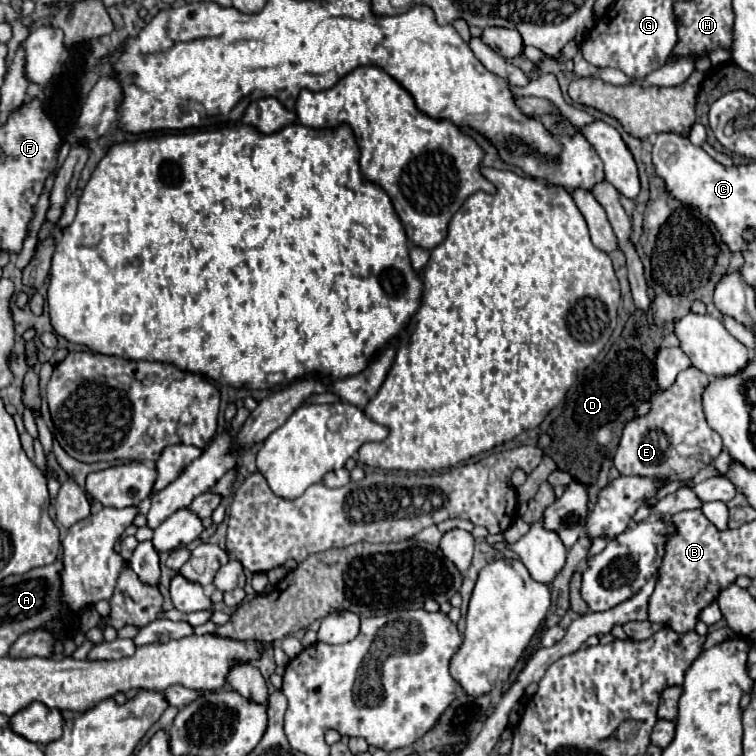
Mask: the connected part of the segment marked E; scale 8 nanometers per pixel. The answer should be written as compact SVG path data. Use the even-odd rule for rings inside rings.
M689 367L677 375L669 389L651 395L651 411L631 419L623 429L617 453L613 457L613 463L621 475L643 475L669 481L691 479L719 457L723 447L721 437L707 425L701 407L701 393L707 383L709 377L703 371ZM681 445L695 447L695 451L691 455L681 455Z

